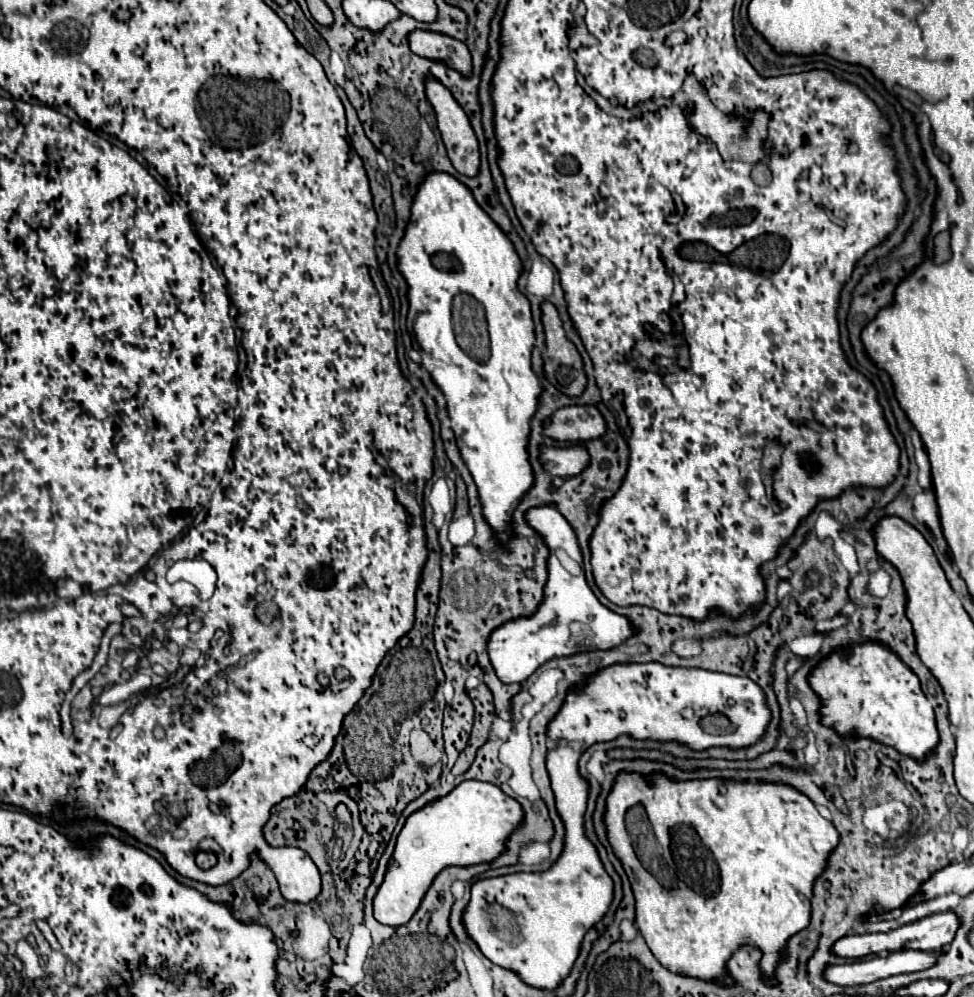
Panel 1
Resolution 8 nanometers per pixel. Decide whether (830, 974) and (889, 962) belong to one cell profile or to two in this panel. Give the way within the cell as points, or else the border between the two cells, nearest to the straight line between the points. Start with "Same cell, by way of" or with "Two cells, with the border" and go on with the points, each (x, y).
Same cell, by way of (886, 968)

